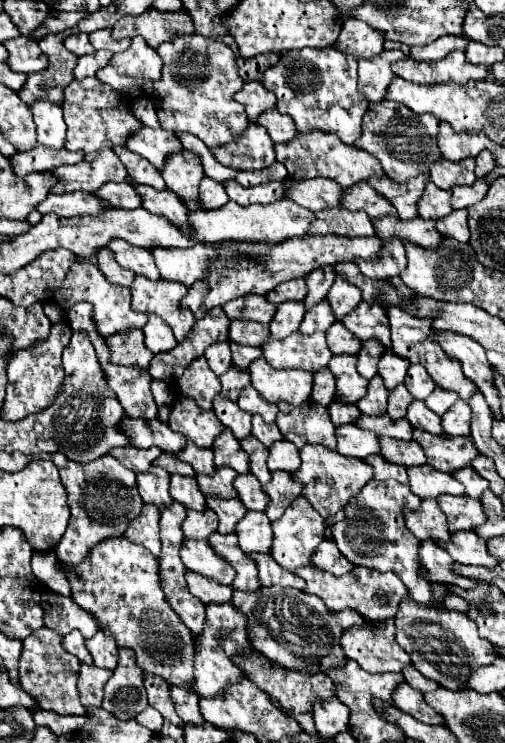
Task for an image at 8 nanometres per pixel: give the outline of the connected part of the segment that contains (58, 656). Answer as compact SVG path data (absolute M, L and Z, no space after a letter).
M41 627L23 639L23 655L19 663L19 685L25 693L37 699L39 707L45 711L55 711L61 715L85 715L79 703L77 679L79 679L79 659L63 649L63 635L53 629Z

